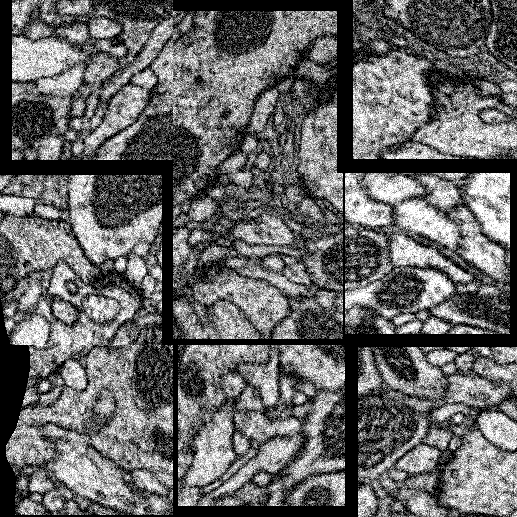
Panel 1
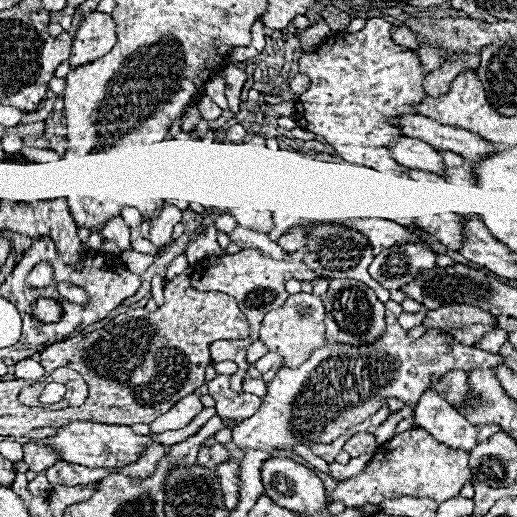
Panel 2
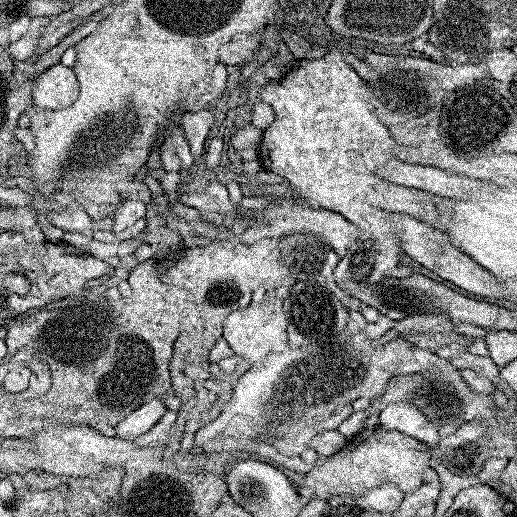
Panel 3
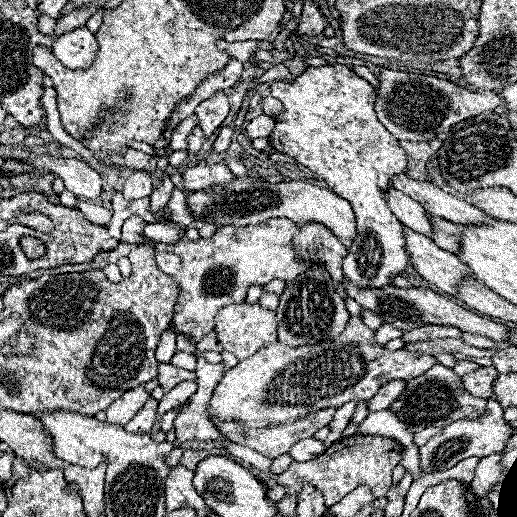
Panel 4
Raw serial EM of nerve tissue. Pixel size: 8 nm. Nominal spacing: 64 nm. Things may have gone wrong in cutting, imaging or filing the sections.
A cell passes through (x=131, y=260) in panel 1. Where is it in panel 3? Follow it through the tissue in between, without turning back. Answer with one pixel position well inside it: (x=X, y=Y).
(x=76, y=221)

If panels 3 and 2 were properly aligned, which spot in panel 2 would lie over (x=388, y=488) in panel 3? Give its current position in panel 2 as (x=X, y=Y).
(x=424, y=498)

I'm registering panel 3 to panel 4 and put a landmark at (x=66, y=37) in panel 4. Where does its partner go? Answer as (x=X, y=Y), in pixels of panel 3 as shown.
(x=43, y=76)

